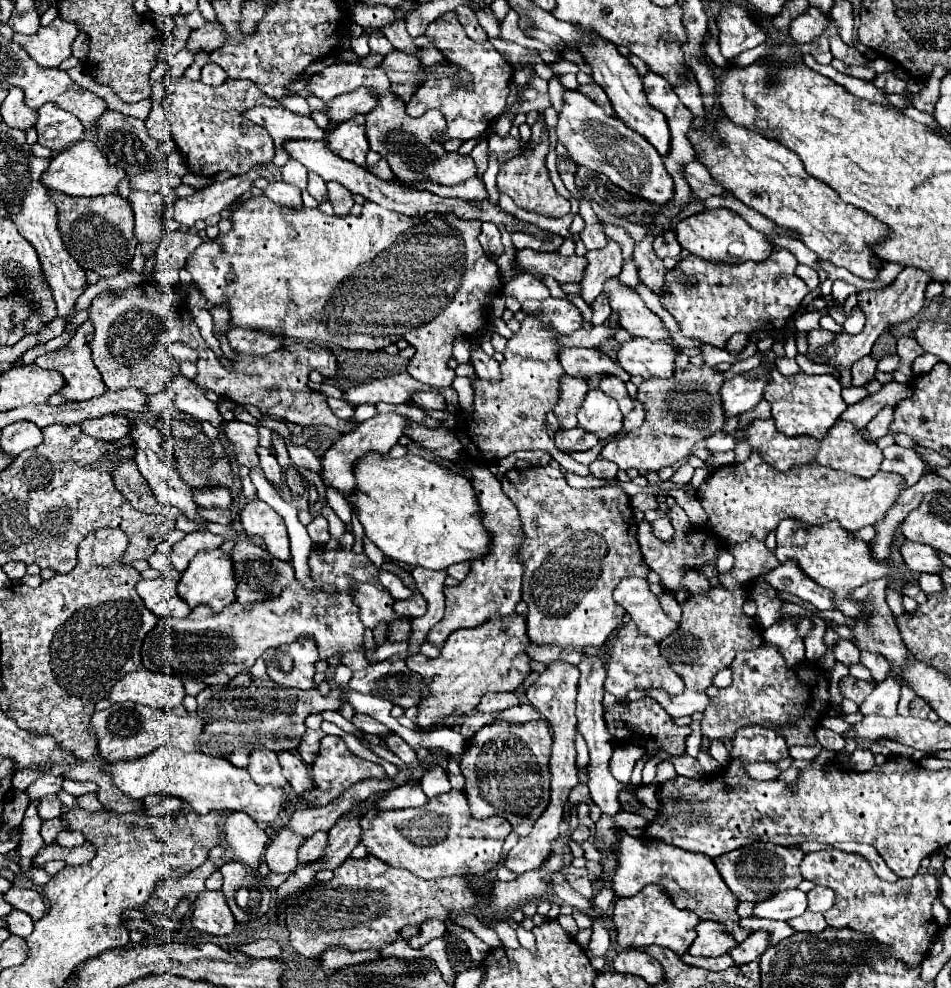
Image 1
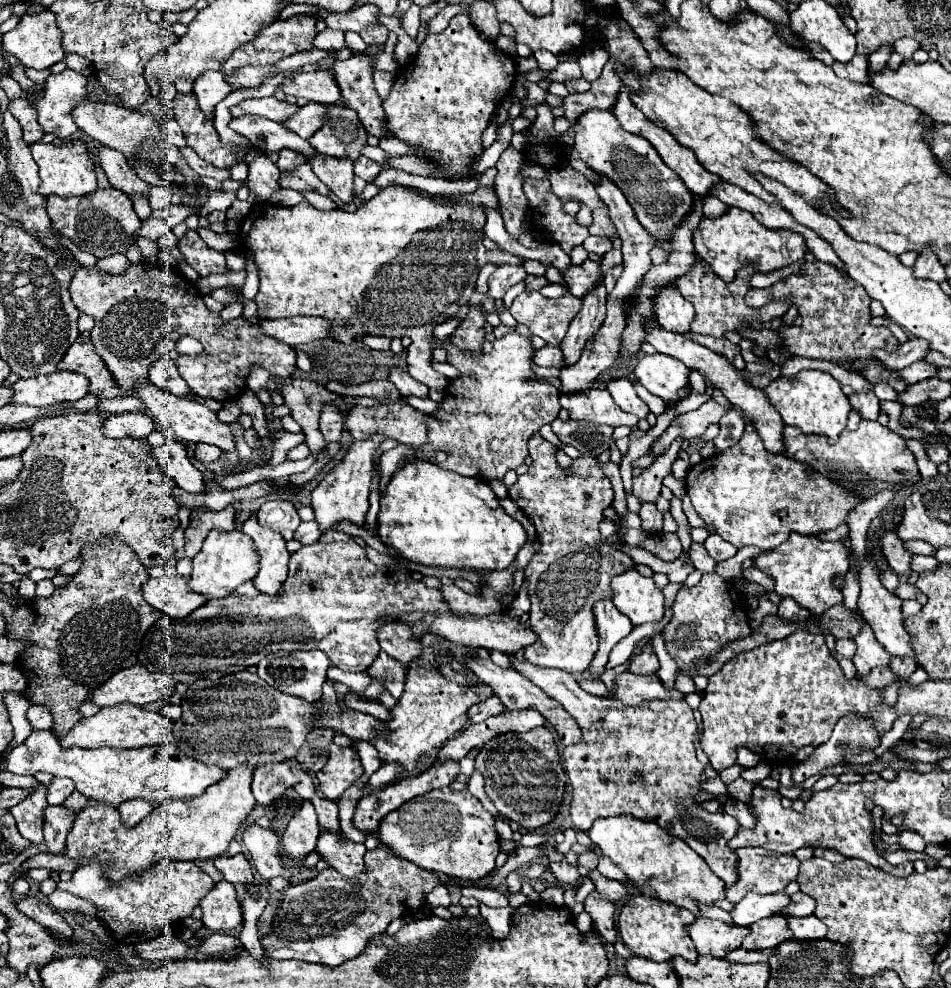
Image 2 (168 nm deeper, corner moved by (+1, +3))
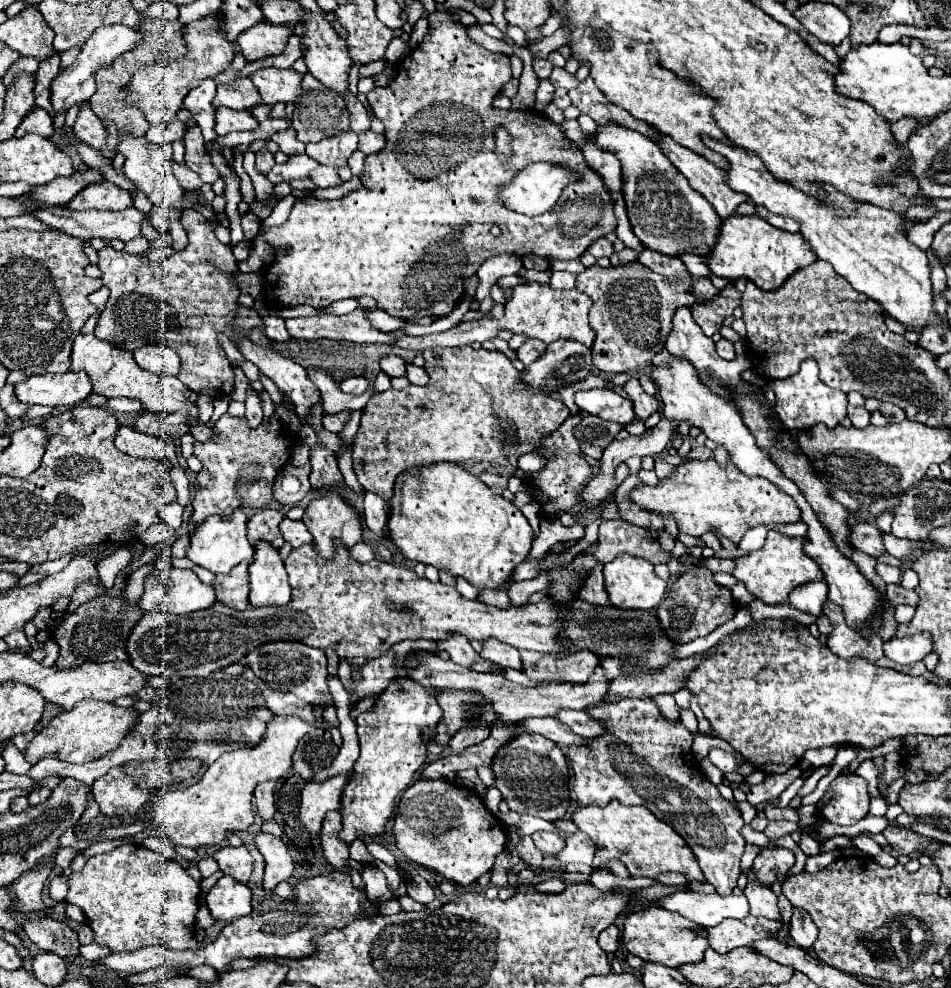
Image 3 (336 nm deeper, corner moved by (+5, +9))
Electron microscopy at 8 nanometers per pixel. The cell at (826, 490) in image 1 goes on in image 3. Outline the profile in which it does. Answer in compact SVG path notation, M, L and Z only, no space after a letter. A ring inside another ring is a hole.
M714 458L710 460L690 460L688 464L682 464L676 468L676 472L666 478L660 480L658 486L646 486L640 484L632 490L630 498L640 504L642 508L648 510L656 510L660 514L674 514L676 524L680 528L680 532L690 534L690 536L702 536L704 532L716 528L720 530L728 540L732 540L734 544L740 542L740 538L754 526L762 526L762 524L794 524L800 522L800 508L796 506L796 502L792 500L792 496L788 496L786 492L780 492L780 488L776 488L772 482L764 480L764 478L750 478L740 474L740 470L730 462L726 462L726 468L718 466L718 462Z

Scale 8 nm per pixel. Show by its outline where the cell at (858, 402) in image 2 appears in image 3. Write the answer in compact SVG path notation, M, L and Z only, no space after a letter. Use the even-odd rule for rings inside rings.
M848 406L848 418L852 420L852 424L856 428L866 428L870 424L870 412L864 406L860 406L860 408Z

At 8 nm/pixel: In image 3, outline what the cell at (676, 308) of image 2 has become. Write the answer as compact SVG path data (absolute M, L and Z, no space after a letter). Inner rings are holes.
M680 306L678 312L674 312L674 318L672 318L672 332L668 334L668 340L666 340L666 350L674 356L682 356L686 358L696 370L698 370L698 376L704 384L708 384L712 388L712 392L716 392L718 396L722 396L724 400L732 400L730 396L730 390L726 390L724 386L740 386L742 392L750 392L750 384L742 380L742 372L752 368L752 362L748 360L748 356L736 356L734 360L724 360L716 354L714 350L714 342L712 338L704 336L704 332L700 330L700 326L692 320L690 316L690 310L686 306Z

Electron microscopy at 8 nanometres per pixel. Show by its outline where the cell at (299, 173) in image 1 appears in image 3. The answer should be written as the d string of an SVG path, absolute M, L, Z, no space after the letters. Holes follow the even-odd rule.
M288 128L288 130L282 130L282 132L276 132L276 134L272 136L272 140L278 144L280 152L284 152L286 156L302 154L302 152L304 152L304 144L296 138L294 128Z

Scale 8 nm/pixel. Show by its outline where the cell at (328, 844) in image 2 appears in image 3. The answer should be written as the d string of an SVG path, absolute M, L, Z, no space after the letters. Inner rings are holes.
M362 862L360 876L362 876L364 884L366 884L366 892L368 892L370 900L380 904L380 902L392 898L390 888L386 888L386 878L384 878L384 874L376 866L372 866L370 862Z

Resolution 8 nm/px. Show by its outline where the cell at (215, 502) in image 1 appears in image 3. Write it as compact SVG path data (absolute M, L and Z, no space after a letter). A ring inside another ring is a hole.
M120 426L114 444L120 452L126 452L132 458L144 458L144 460L168 458L174 466L180 466L176 456L176 446L166 436L148 436L132 430L130 426Z

